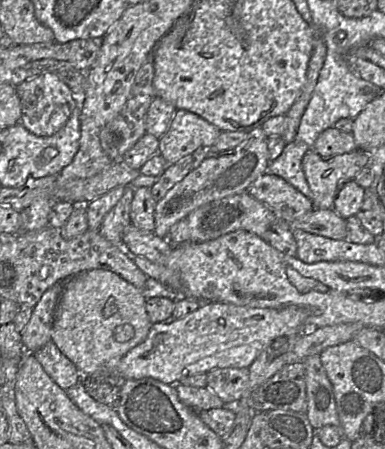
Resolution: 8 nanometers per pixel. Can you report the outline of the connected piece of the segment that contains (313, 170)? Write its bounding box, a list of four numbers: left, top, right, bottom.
[302,148,369,209]

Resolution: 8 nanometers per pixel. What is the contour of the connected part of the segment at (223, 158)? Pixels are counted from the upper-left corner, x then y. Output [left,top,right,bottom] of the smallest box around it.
[154,127,269,239]

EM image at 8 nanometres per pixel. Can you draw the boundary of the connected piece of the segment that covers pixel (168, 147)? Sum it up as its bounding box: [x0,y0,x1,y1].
[158,110,221,164]

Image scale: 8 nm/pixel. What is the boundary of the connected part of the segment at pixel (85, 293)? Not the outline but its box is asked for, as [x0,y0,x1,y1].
[52,269,152,377]

